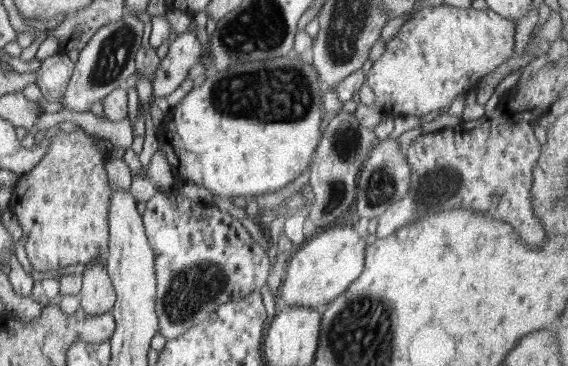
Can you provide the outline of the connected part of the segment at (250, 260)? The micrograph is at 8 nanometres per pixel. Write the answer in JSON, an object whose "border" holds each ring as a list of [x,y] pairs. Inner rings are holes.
{"border":[[[160,186],[146,203],[142,223],[155,254],[156,314],[158,331],[165,339],[179,337],[190,327],[207,319],[220,305],[241,300],[266,285],[271,268],[269,253],[229,213],[181,196],[177,189],[165,190]]]}

